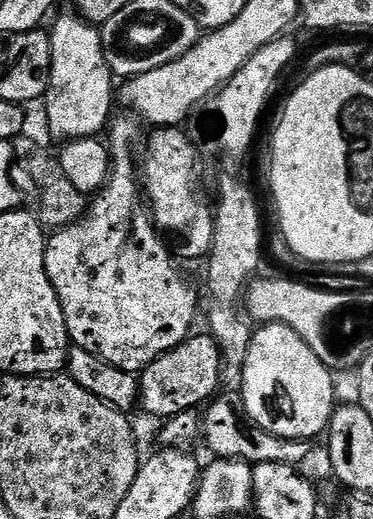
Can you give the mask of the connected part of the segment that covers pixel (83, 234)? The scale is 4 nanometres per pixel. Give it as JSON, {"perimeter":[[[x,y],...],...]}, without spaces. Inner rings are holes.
{"perimeter":[[[132,116],[129,117],[121,117],[118,121],[116,118],[108,130],[107,144],[113,158],[109,182],[92,198],[81,220],[65,229],[56,230],[46,240],[45,266],[51,287],[55,287],[55,295],[59,295],[59,303],[63,307],[63,319],[67,323],[70,342],[76,348],[91,351],[91,355],[123,371],[140,374],[155,358],[182,345],[194,332],[197,293],[189,286],[188,279],[177,270],[178,262],[166,238],[153,223],[139,180],[139,165],[136,160],[133,162],[132,145],[136,143],[142,126]]]}

